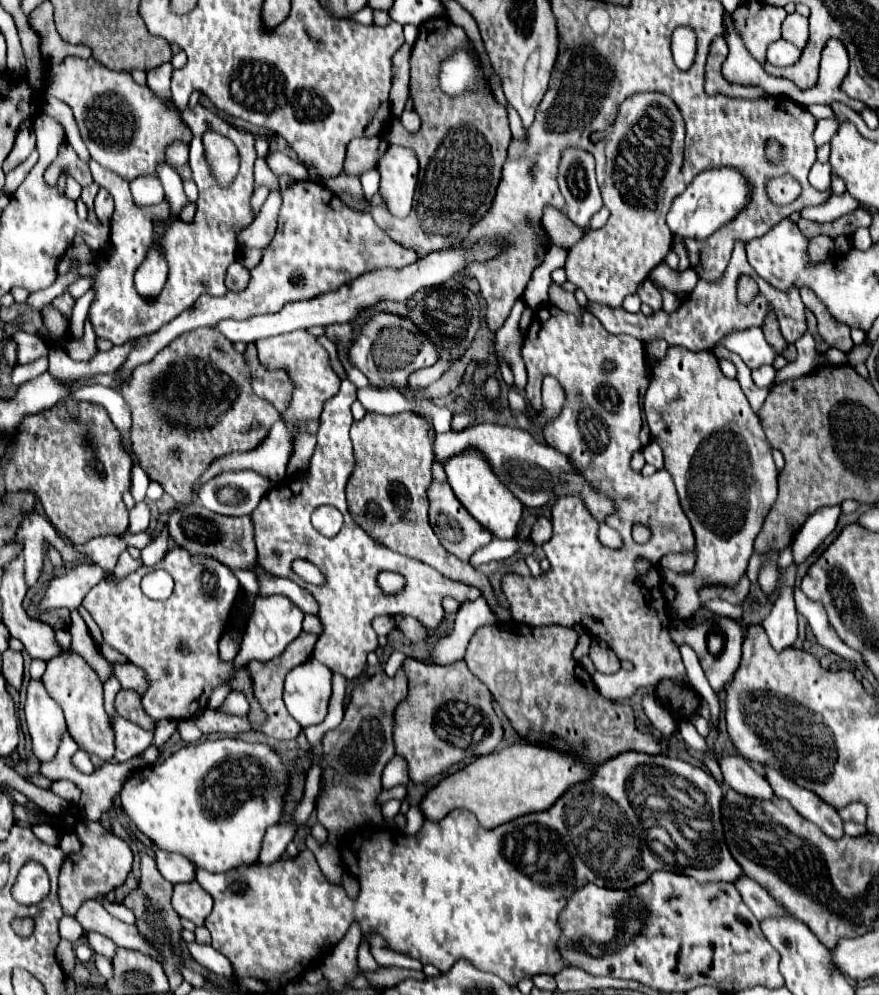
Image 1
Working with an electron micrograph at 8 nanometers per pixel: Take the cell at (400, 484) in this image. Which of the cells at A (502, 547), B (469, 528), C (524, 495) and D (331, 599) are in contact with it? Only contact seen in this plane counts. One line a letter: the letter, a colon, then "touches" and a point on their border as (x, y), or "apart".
A: touches (473, 565)
B: touches (433, 529)
C: touches (433, 452)
D: touches (386, 546)

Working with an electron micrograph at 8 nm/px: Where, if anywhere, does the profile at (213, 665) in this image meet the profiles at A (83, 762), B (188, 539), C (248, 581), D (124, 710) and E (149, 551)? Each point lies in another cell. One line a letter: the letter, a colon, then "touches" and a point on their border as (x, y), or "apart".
A: apart
B: touches (221, 562)
C: touches (237, 579)
D: touches (146, 712)
E: touches (158, 562)

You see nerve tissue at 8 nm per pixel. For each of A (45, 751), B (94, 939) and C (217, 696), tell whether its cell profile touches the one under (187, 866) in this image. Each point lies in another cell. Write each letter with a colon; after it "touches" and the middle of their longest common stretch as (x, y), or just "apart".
A: apart
B: apart
C: apart

